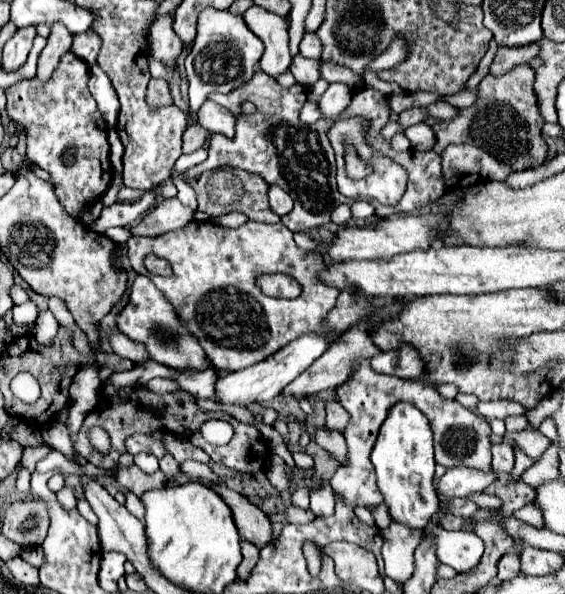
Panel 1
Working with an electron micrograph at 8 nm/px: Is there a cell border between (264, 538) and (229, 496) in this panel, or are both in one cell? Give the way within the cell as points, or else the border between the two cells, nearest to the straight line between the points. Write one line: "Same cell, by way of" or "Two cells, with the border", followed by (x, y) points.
Same cell, by way of (250, 517)

